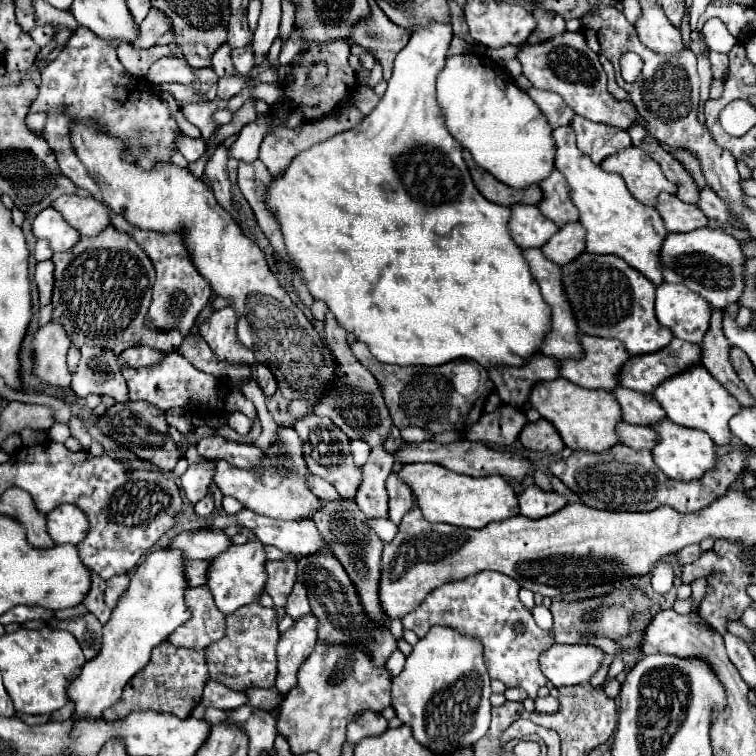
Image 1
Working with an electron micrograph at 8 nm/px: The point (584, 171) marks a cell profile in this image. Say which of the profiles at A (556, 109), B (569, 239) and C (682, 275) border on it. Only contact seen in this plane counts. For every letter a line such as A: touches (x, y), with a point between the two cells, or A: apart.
A: touches (560, 126)
B: touches (585, 233)
C: touches (659, 259)

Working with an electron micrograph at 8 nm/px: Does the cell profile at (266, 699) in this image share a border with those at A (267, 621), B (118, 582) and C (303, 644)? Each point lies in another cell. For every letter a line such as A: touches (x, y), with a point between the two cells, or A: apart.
A: touches (258, 687)
B: apart
C: touches (278, 691)

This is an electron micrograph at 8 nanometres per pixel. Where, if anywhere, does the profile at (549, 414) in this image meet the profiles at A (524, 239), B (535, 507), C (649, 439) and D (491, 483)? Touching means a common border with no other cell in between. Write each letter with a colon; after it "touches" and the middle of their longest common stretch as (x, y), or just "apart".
A: apart
B: apart
C: touches (616, 432)
D: apart

